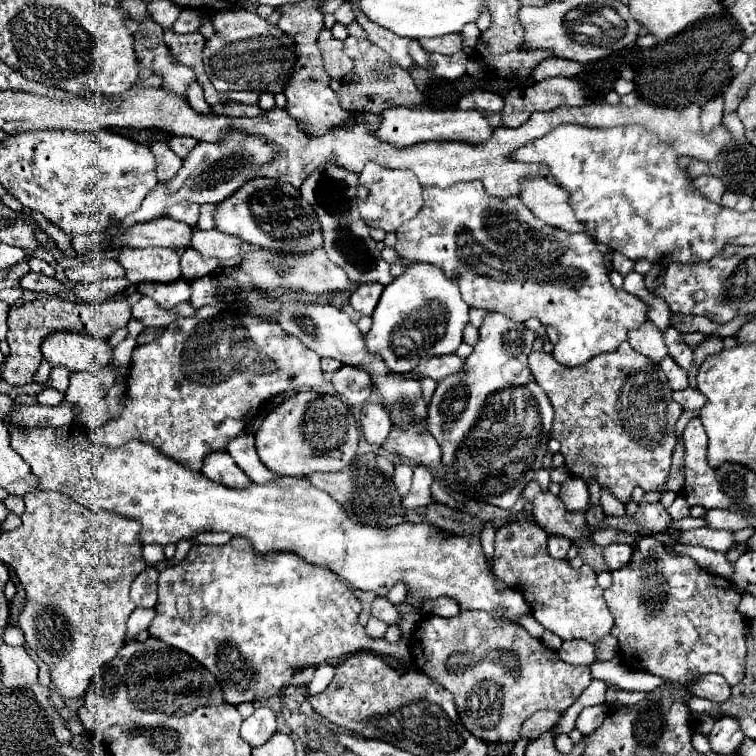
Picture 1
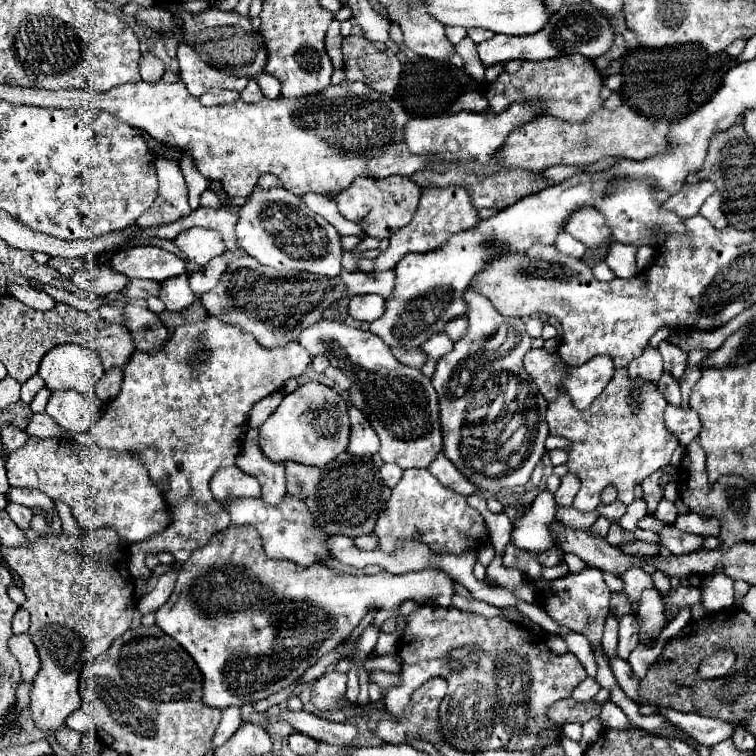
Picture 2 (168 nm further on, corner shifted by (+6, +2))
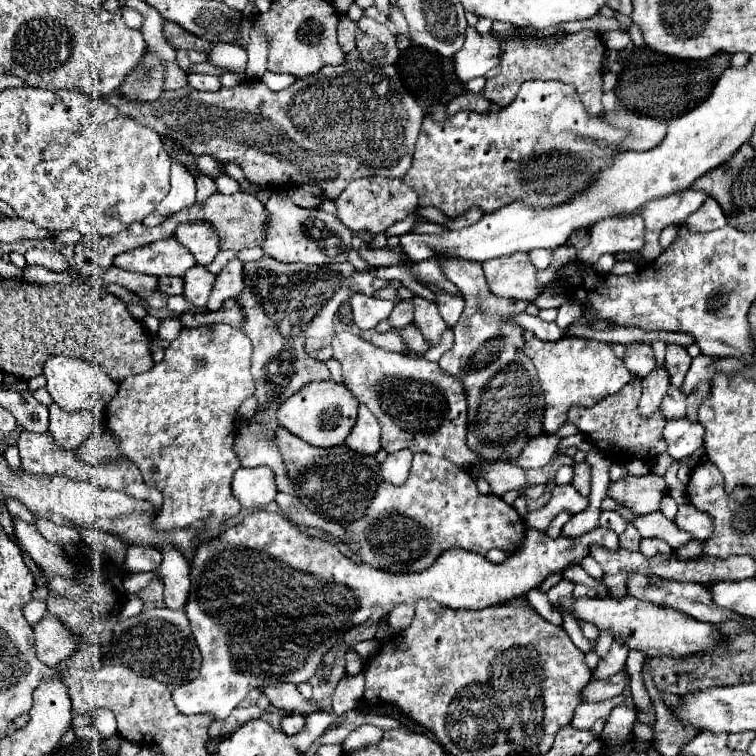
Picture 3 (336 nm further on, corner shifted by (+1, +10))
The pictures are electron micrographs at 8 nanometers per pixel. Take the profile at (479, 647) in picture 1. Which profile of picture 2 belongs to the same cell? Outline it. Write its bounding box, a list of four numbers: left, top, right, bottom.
[385,604,587,752]

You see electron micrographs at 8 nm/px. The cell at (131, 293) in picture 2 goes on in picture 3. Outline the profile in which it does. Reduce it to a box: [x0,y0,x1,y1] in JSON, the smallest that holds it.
[158,278,184,294]

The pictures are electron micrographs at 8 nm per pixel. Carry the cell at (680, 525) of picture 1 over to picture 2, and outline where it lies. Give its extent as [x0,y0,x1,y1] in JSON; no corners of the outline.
[637,516,665,534]

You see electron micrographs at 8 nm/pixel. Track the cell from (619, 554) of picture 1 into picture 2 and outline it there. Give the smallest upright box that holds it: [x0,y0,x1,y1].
[619,540,659,556]

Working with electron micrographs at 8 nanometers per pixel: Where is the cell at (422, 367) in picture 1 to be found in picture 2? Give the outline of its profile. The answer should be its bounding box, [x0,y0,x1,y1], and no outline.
[393,348,427,368]

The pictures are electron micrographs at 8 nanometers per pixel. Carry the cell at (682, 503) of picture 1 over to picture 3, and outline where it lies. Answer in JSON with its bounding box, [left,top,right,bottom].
[660,494,678,520]

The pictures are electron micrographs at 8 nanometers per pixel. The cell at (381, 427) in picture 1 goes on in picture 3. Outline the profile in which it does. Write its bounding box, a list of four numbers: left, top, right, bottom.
[344,406,380,456]

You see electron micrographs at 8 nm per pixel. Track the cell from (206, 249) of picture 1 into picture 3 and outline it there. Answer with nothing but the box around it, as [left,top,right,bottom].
[174,222,218,266]

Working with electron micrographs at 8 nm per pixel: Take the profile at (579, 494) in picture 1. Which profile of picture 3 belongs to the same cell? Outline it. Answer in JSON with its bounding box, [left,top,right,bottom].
[572,462,590,498]

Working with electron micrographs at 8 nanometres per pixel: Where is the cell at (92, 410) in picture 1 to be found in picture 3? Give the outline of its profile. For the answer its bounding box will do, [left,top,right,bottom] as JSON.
[48,404,94,450]

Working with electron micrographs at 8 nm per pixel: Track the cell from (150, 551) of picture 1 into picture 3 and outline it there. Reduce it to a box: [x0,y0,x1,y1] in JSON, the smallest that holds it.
[126,546,162,580]

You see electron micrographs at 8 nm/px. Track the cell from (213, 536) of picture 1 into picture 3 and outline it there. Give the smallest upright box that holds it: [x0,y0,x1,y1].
[106,324,254,538]

